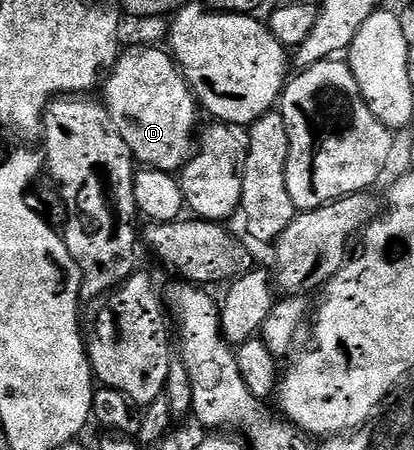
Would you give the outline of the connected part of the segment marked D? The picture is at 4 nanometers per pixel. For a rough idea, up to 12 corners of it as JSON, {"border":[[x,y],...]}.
{"border":[[162,49],[124,50],[103,104],[142,166],[176,174],[199,106]]}

